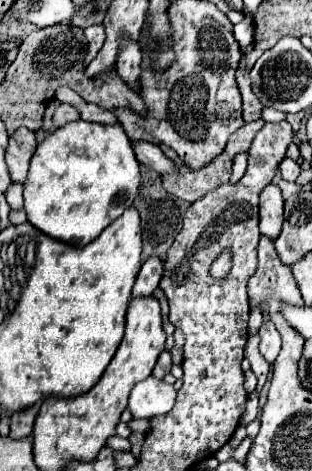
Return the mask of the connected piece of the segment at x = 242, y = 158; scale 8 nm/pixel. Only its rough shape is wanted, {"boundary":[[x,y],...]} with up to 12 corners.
{"boundary":[[247,153],[235,155],[231,183],[243,177]]}

